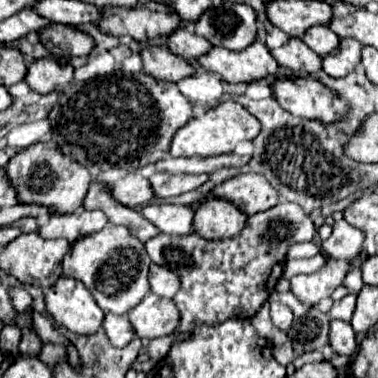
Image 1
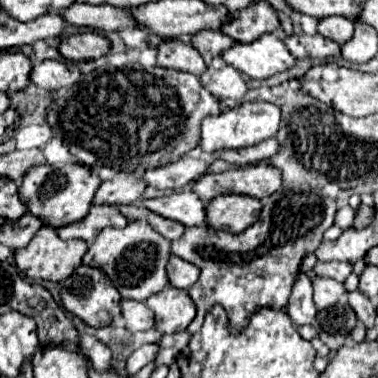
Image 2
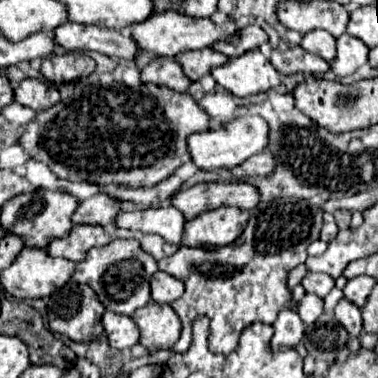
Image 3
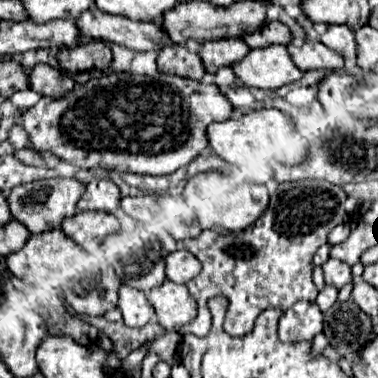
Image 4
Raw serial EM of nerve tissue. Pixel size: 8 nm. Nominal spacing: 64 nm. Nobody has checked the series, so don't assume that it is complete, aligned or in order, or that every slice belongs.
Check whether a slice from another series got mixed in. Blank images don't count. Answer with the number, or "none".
none

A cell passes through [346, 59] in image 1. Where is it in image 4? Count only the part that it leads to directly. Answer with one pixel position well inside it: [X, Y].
[373, 47]

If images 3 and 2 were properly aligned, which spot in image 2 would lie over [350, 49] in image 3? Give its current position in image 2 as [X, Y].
[370, 38]

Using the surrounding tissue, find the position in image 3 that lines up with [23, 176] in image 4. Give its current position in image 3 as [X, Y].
[12, 192]

